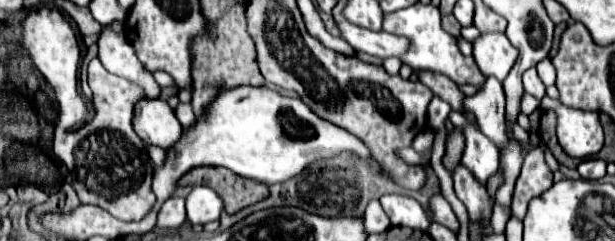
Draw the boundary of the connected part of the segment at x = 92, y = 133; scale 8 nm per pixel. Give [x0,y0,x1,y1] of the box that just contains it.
[52,59,156,221]

